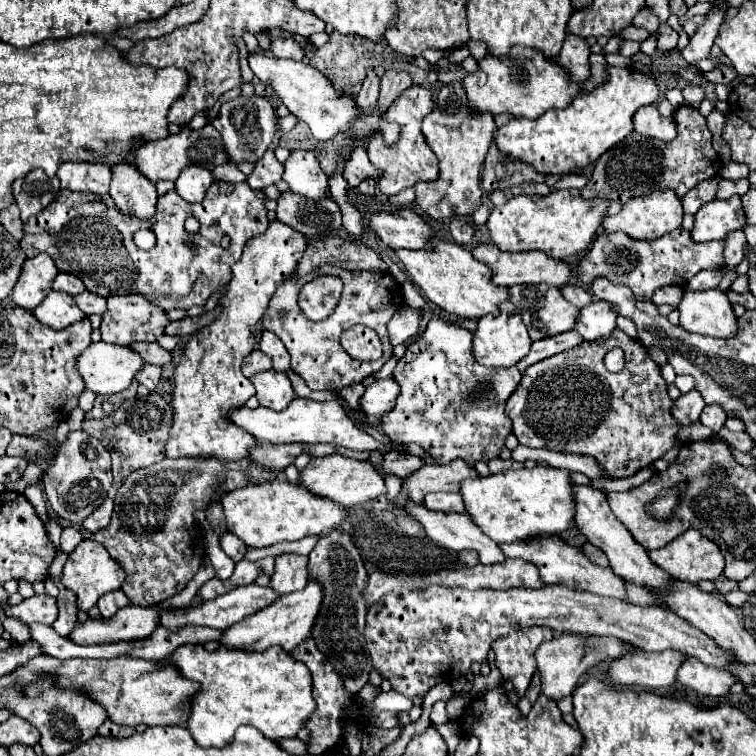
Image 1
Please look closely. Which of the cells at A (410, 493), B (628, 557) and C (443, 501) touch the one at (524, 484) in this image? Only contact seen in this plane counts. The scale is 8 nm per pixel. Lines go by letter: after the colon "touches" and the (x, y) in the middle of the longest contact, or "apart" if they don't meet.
A: touches (464, 480)
B: touches (573, 502)
C: touches (462, 501)

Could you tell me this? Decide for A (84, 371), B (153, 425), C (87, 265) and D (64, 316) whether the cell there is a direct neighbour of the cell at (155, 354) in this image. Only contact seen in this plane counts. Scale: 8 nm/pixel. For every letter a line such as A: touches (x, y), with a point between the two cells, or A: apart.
A: touches (137, 353)
B: apart
C: apart
D: apart

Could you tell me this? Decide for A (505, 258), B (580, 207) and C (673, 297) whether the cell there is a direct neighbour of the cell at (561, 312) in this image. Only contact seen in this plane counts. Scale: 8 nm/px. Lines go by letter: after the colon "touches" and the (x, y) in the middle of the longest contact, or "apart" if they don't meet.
A: touches (535, 283)
B: apart
C: apart

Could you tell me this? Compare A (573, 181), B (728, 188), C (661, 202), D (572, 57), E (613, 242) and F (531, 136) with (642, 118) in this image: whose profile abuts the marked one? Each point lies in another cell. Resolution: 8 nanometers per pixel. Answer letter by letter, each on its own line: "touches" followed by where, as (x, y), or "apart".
A: apart
B: apart
C: apart
D: apart
E: apart
F: touches (636, 112)

